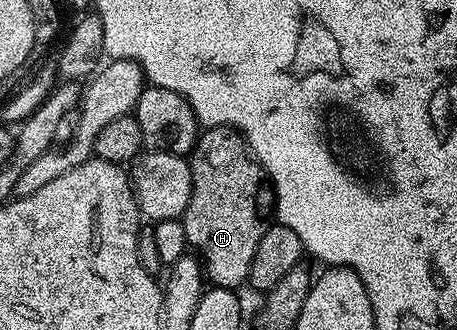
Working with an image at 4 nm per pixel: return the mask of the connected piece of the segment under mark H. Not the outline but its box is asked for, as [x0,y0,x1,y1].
[181,125,273,290]

